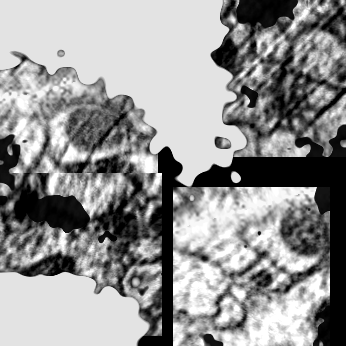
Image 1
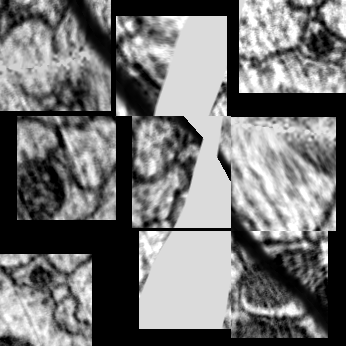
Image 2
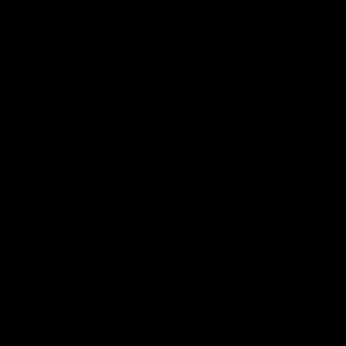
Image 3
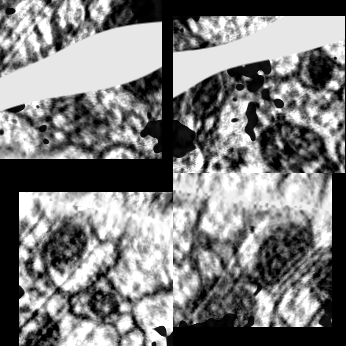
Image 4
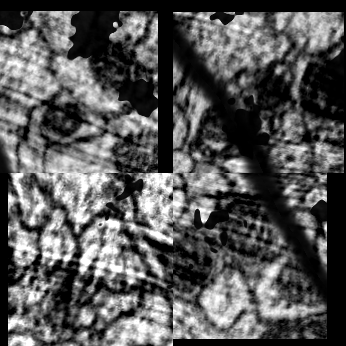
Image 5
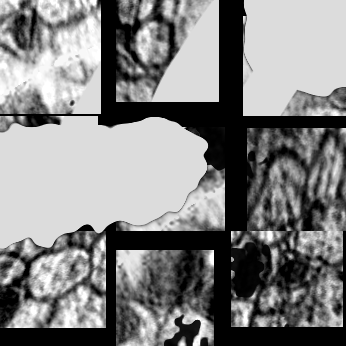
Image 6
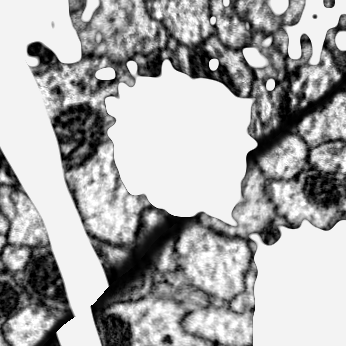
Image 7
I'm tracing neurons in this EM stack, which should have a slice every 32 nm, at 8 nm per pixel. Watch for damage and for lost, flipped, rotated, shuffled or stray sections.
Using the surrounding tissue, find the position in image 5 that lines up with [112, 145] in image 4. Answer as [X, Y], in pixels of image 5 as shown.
[32, 334]

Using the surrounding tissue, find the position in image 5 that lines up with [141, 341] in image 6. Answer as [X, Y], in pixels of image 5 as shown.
[275, 304]

